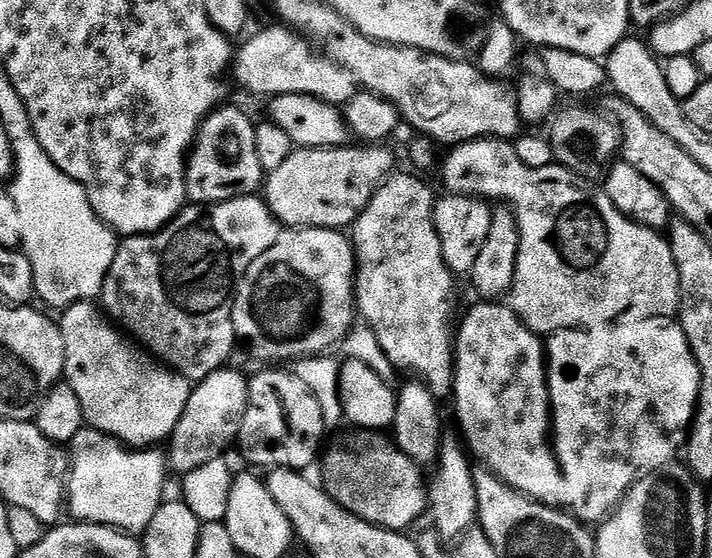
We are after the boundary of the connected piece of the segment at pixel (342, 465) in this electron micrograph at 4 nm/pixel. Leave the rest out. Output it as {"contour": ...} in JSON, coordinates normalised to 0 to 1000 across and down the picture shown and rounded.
{"contour":[[[500,771],[496,772],[496,776],[496,781],[486,783],[479,796],[472,796],[462,806],[462,810],[459,805],[459,808],[454,812],[452,832],[455,824],[455,860],[452,858],[452,873],[455,880],[472,898],[473,903],[479,903],[489,918],[496,918],[506,932],[520,935],[521,939],[528,941],[529,946],[544,946],[548,953],[566,955],[569,950],[573,950],[567,946],[576,944],[577,939],[594,921],[594,918],[597,923],[598,912],[601,910],[601,875],[598,873],[598,860],[596,867],[594,849],[590,848],[594,846],[591,833],[580,828],[576,819],[573,819],[572,814],[569,814],[569,810],[566,810],[565,805],[556,797],[555,787],[545,783],[544,789],[544,780],[515,771]]]}

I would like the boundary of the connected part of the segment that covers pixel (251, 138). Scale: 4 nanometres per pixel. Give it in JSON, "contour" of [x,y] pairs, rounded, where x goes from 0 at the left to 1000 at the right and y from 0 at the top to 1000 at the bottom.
{"contour":[[[310,190],[287,217],[264,290],[264,357],[271,367],[310,366],[341,351],[358,351],[374,321],[368,290],[362,283],[360,222],[337,194]]]}

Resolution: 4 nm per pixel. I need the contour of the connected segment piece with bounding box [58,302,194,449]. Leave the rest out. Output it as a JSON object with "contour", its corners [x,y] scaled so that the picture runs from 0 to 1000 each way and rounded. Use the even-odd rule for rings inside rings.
{"contour":[[[133,543],[101,545],[88,554],[86,566],[90,568],[83,568],[81,579],[90,608],[88,679],[101,694],[104,706],[110,706],[122,765],[135,767],[187,805],[206,805],[223,797],[223,789],[235,790],[256,749],[256,735],[261,735],[261,720],[272,694],[271,683],[243,667],[215,643],[206,629],[192,622]]]}

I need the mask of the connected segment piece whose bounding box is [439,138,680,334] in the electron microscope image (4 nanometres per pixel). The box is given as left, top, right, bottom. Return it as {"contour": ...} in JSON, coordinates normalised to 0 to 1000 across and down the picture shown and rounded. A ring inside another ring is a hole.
{"contour":[[[708,247],[654,251],[631,272],[635,274],[625,287],[622,281],[617,308],[633,349],[719,364],[716,373],[730,414],[730,446],[716,550],[746,595],[774,599],[802,588],[837,595],[854,591],[858,581],[881,584],[903,573],[944,570],[954,561],[955,500],[942,435],[934,425],[931,430],[923,410],[893,401],[874,384],[841,335],[816,326],[799,301],[739,297],[728,283],[723,256]]]}

